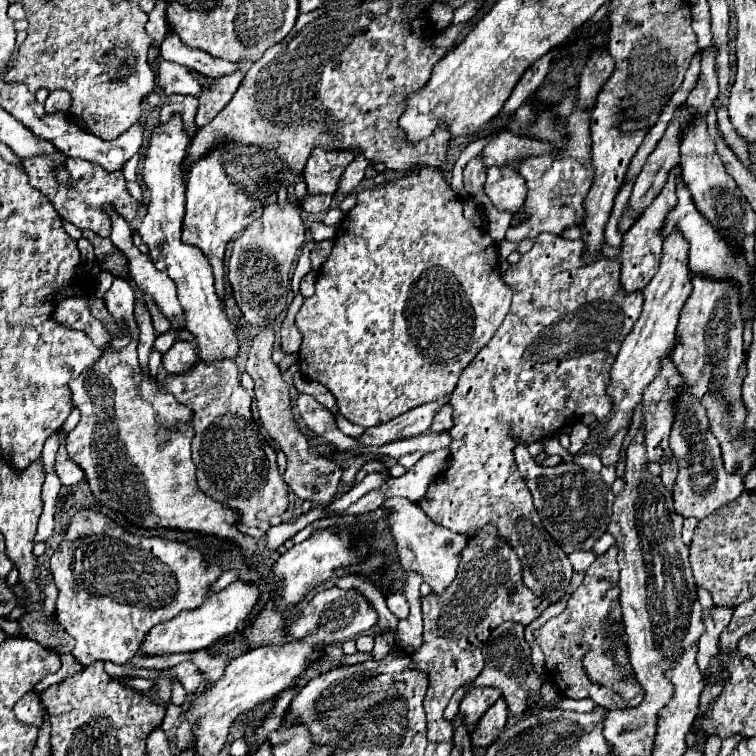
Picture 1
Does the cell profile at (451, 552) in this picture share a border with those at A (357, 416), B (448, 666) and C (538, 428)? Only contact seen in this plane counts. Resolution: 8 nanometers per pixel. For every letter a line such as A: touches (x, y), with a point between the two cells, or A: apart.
A: apart
B: touches (456, 569)
C: touches (437, 523)

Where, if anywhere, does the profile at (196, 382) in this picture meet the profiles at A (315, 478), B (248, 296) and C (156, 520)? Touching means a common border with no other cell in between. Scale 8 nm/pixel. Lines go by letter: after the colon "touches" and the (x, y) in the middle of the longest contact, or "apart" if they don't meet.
A: touches (286, 485)
B: apart
C: touches (191, 424)

